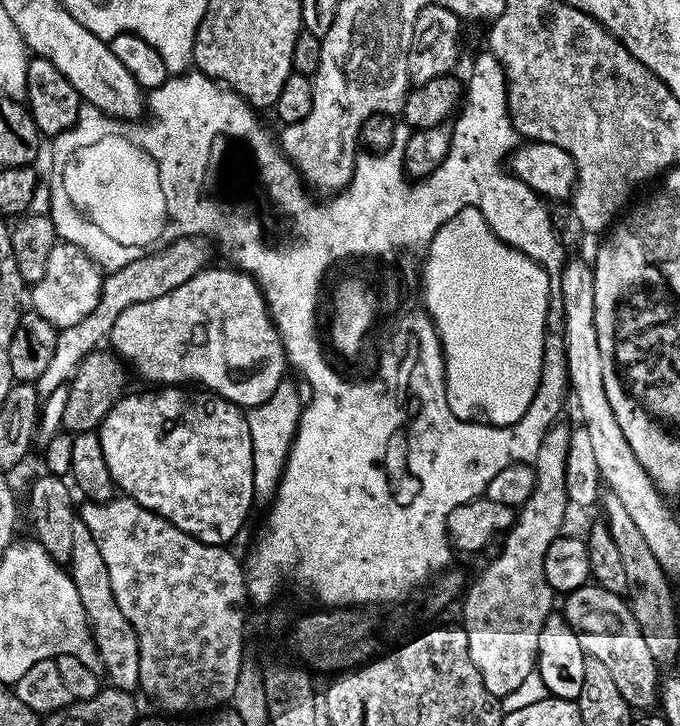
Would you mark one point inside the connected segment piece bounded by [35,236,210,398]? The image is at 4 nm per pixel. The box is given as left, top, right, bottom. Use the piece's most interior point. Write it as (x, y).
(165, 268)

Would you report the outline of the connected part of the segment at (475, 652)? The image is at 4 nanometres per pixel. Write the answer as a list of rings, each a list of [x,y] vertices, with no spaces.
[[[557,422],[546,430],[542,438],[542,446],[538,446],[538,454],[534,461],[536,470],[534,494],[530,494],[527,502],[520,505],[512,527],[503,537],[504,549],[489,562],[488,569],[473,584],[471,581],[462,600],[462,605],[464,604],[462,626],[466,630],[466,638],[470,638],[468,647],[470,658],[474,658],[474,666],[478,666],[480,680],[486,682],[486,690],[490,690],[490,694],[494,694],[497,698],[518,690],[526,676],[537,667],[538,634],[542,634],[542,626],[546,618],[554,612],[552,608],[554,593],[550,582],[546,582],[544,563],[546,554],[550,550],[550,542],[554,542],[556,537],[561,535],[563,528],[560,527],[564,524],[564,515],[570,510],[566,470],[572,431],[573,429],[564,425],[563,422]]]

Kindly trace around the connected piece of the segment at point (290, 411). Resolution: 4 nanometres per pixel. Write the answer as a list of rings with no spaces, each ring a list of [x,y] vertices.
[[[286,378],[266,398],[266,402],[259,404],[257,408],[247,409],[248,425],[250,426],[250,442],[252,443],[252,473],[254,474],[253,497],[257,501],[271,501],[276,494],[276,488],[280,485],[280,479],[284,473],[284,465],[288,462],[288,452],[292,449],[292,439],[296,436],[300,413],[302,411],[302,399],[300,392],[292,378]]]

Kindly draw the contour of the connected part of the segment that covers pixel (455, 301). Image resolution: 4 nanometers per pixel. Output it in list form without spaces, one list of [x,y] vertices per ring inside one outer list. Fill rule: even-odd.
[[[460,204],[460,208],[456,208],[456,212],[452,212],[452,216],[444,216],[444,220],[440,220],[440,224],[436,224],[436,228],[432,228],[434,236],[428,236],[429,244],[420,244],[420,248],[416,248],[414,252],[414,262],[402,262],[402,274],[416,268],[422,274],[422,282],[424,282],[424,298],[408,298],[404,300],[406,306],[406,314],[424,314],[426,313],[431,327],[440,334],[440,345],[443,350],[443,362],[446,365],[446,406],[450,406],[448,410],[458,412],[460,416],[470,416],[470,414],[478,414],[484,412],[488,416],[488,432],[508,432],[508,428],[516,428],[516,424],[524,424],[524,416],[528,416],[528,412],[532,412],[532,404],[536,404],[536,396],[540,396],[540,384],[544,384],[544,372],[552,365],[553,361],[546,358],[544,352],[544,335],[547,332],[547,304],[553,299],[554,293],[550,290],[549,276],[546,270],[532,261],[526,254],[510,247],[500,241],[490,226],[486,224],[486,216],[479,211],[479,205],[476,204]],[[432,280],[449,280],[452,285],[434,284]],[[484,360],[484,384],[480,384],[476,388],[476,384],[472,380],[476,380],[480,376],[480,363]]]

